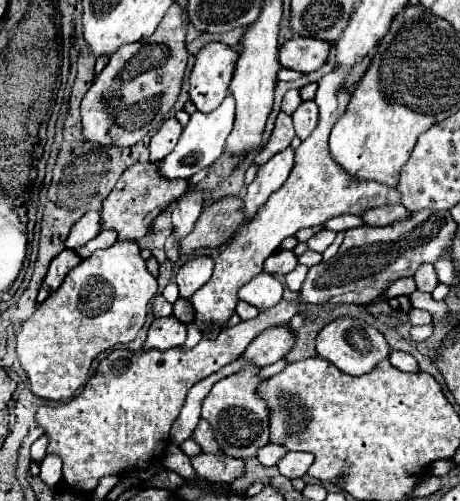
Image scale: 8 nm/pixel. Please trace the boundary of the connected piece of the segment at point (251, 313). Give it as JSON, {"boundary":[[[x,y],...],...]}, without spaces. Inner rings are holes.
{"boundary":[[[239,301],[235,311],[237,311],[237,315],[239,315],[243,321],[247,321],[247,319],[255,319],[255,317],[259,315],[259,309],[253,307],[253,305],[249,305],[249,303],[245,303],[245,301]]]}

